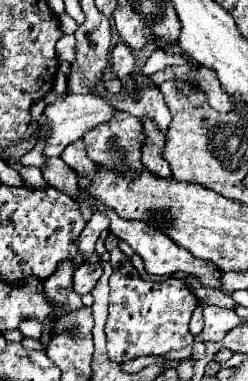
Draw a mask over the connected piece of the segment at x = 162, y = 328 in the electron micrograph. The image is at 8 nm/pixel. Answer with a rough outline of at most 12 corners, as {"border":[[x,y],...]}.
{"border":[[107,236],[113,362],[193,346],[185,280],[145,280]]}

